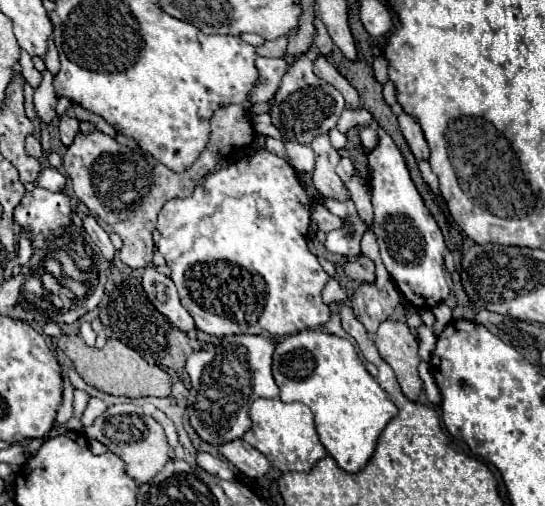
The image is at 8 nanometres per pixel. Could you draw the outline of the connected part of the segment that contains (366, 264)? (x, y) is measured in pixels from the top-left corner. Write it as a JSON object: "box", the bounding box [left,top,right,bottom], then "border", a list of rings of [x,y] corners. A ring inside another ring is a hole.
{"box":[346,255,376,283],"border":[[[358,255],[358,265],[348,265],[346,275],[360,283],[372,283],[376,279],[376,265],[370,257]]]}

